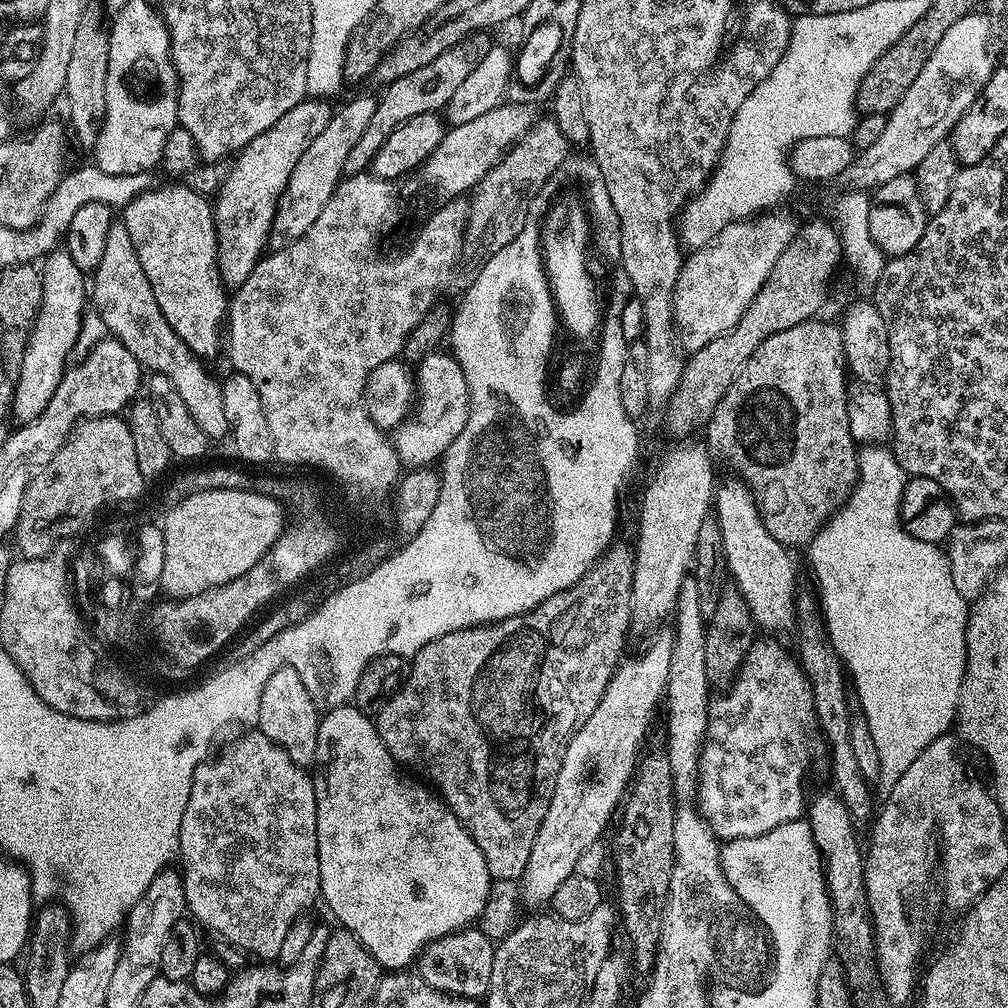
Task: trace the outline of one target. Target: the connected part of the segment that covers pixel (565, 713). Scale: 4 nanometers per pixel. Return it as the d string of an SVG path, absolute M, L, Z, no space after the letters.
M613 543L612 547L597 560L594 567L572 588L554 594L546 602L531 608L529 612L523 612L520 616L511 616L505 620L493 620L490 624L478 624L474 628L454 630L450 634L442 634L426 642L426 646L422 646L422 650L418 650L416 655L411 657L404 684L392 695L391 700L386 702L386 706L382 706L382 710L375 713L374 723L386 750L390 750L397 765L405 769L413 768L417 772L415 773L417 777L425 776L420 778L435 789L440 799L448 805L449 810L460 819L470 838L474 838L478 850L482 850L488 872L493 880L519 881L523 877L526 862L530 862L530 850L534 846L534 838L538 838L540 823L554 794L554 782L558 778L558 770L562 766L566 746L572 741L572 736L580 729L581 724L586 722L586 718L594 714L606 686L622 663L622 657L625 655L623 654L624 643L627 642L628 636L630 637L632 626L634 552L629 545L627 548L620 543Z

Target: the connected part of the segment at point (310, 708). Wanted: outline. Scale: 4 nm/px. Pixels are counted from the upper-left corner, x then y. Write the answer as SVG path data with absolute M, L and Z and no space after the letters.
M282 667L270 674L270 682L266 682L266 690L262 690L260 718L258 730L270 742L277 744L294 763L301 766L311 765L316 759L316 743L318 742L318 726L320 716L316 712L317 701L308 692L308 685L290 667Z

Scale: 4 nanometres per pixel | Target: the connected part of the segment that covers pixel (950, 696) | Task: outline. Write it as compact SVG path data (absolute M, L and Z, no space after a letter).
M864 446L859 449L858 455L858 478L856 487L848 495L848 500L832 516L832 519L821 528L819 534L812 539L812 543L807 545L808 564L812 567L812 576L816 579L815 591L818 593L819 607L822 609L824 628L828 633L829 642L836 652L843 670L850 677L850 688L858 703L858 710L866 718L866 723L870 728L871 737L875 741L875 749L878 750L878 757L881 763L881 774L879 783L885 789L894 786L902 774L906 774L907 768L914 763L914 758L930 746L938 737L945 735L953 727L956 719L956 708L960 704L960 691L964 685L964 672L968 668L968 656L970 649L966 646L966 630L968 629L968 614L970 611L969 601L958 594L958 589L954 587L954 578L950 578L950 562L947 551L939 544L922 542L914 538L907 532L900 523L900 503L904 493L904 481L906 473L902 466L892 455L891 447L888 446Z

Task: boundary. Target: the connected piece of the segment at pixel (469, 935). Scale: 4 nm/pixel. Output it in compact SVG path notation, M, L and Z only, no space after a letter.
M469 926L462 932L453 932L426 945L415 961L414 968L426 986L434 986L434 990L467 1000L480 1000L488 995L495 953L493 941L488 940L479 927Z

